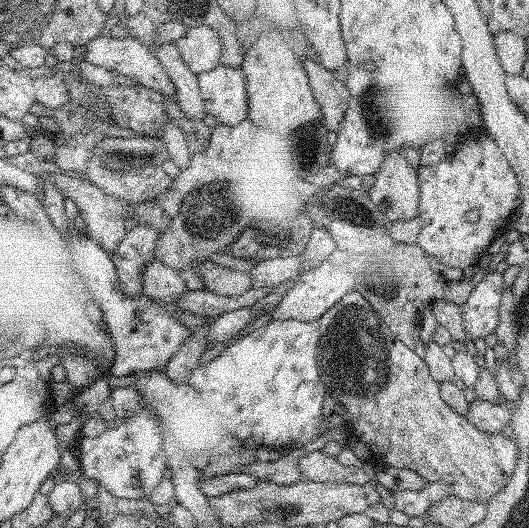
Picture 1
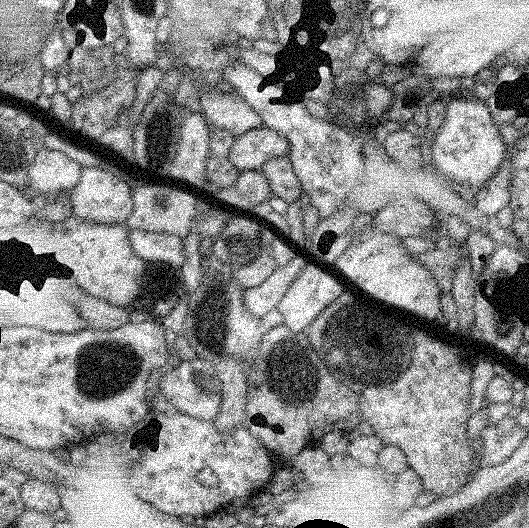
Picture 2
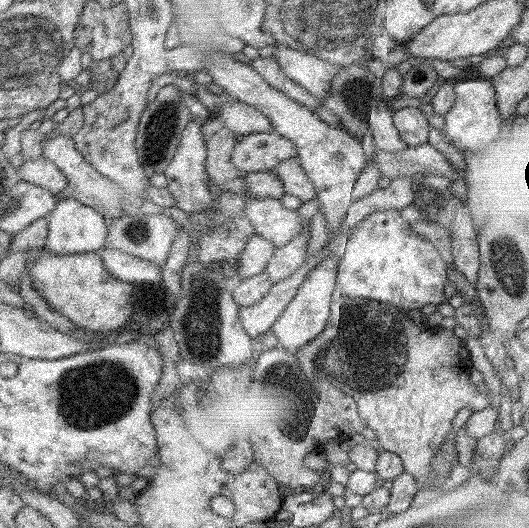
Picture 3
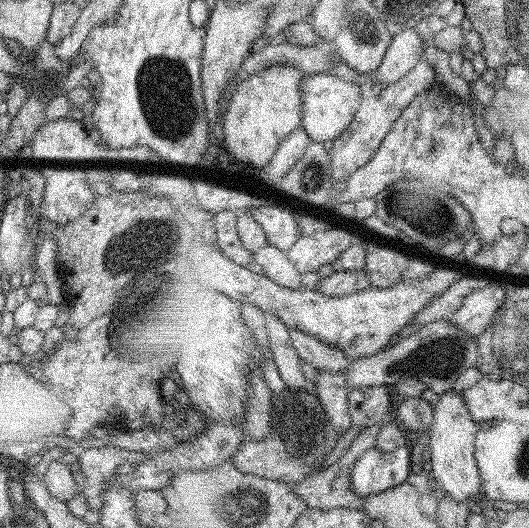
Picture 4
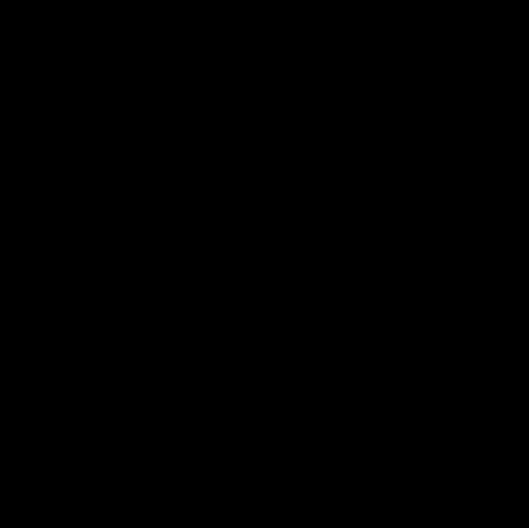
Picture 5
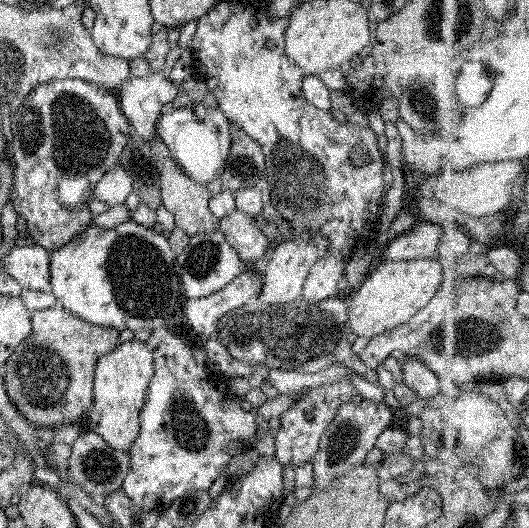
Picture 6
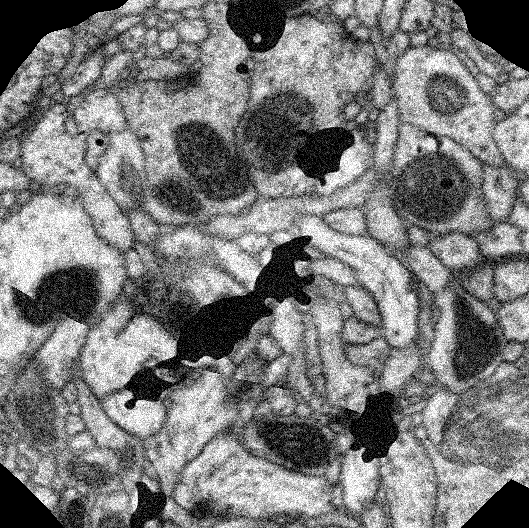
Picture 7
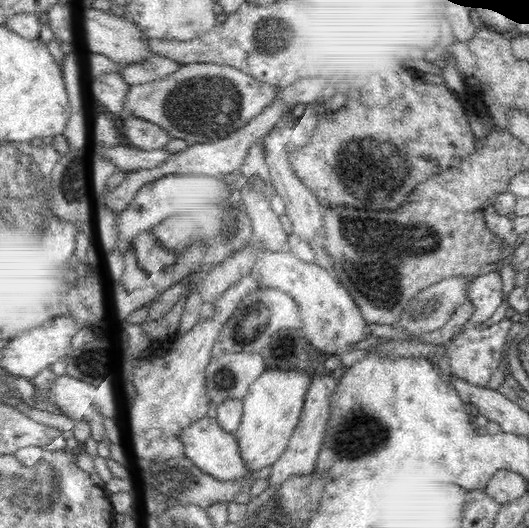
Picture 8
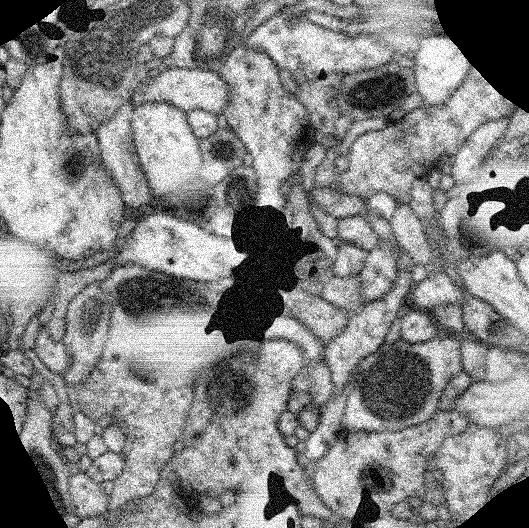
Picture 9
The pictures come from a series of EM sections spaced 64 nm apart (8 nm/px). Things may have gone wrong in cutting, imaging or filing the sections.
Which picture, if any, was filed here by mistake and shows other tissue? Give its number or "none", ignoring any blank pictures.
6

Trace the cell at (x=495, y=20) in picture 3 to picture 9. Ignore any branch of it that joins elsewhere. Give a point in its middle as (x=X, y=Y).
(x=493, y=278)

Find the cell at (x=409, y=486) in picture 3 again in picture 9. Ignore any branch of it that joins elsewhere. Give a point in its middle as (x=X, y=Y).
(x=88, y=500)

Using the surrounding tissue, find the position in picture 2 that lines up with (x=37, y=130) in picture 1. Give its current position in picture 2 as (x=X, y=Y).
(x=139, y=50)

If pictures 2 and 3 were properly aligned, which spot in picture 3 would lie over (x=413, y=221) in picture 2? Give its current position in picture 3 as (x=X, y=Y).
(x=420, y=191)

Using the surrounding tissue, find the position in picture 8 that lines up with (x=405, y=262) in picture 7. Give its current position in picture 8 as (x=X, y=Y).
(x=172, y=169)

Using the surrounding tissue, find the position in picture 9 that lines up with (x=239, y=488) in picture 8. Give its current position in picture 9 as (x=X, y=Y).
(x=155, y=73)

